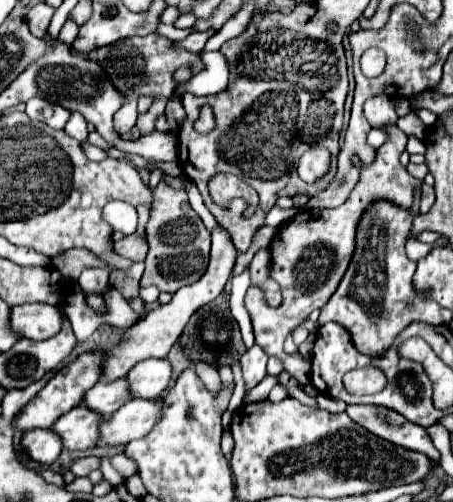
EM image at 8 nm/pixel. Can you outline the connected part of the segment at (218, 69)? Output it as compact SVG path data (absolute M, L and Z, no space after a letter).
M205 52L201 60L203 60L205 68L199 74L195 74L191 82L181 86L181 90L177 90L177 94L183 94L183 90L193 90L193 94L197 94L197 96L209 96L209 94L217 94L225 88L225 84L229 80L229 66L227 66L225 58L221 58L219 52Z

